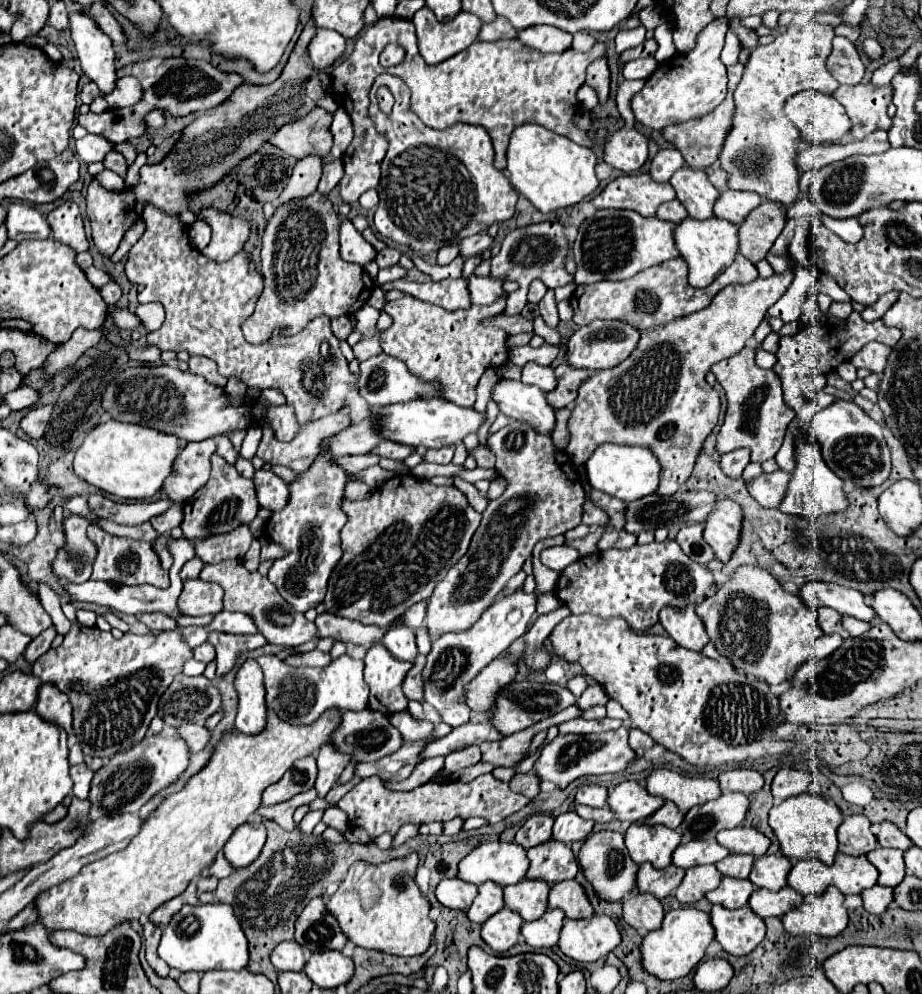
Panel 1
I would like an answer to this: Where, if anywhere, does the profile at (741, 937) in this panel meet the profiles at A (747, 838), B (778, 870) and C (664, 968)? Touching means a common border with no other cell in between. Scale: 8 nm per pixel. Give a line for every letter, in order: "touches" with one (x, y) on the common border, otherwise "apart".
A: apart
B: apart
C: touches (712, 925)

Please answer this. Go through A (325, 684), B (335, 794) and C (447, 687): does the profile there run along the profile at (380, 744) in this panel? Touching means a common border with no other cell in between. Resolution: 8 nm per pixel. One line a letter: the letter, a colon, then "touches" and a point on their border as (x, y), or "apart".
A: touches (355, 710)
B: touches (345, 782)
C: apart

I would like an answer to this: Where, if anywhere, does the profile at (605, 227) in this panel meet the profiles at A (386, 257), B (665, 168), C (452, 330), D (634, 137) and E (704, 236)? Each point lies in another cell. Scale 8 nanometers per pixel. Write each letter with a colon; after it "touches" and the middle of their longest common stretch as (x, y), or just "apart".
A: apart
B: apart
C: apart
D: apart
E: touches (674, 241)

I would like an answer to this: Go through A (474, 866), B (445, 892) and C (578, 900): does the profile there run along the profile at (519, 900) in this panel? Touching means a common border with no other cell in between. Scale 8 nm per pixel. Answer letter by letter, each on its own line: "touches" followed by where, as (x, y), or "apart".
A: touches (514, 883)
B: apart
C: touches (548, 895)

